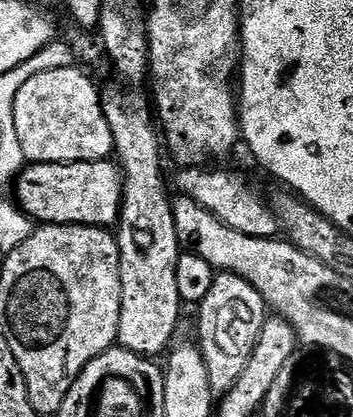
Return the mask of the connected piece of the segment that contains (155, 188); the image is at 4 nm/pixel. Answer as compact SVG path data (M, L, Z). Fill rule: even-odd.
M139 89L102 90L103 114L115 144L113 153L123 174L123 206L119 209L117 240L119 242L119 270L121 271L121 323L118 344L122 348L140 353L148 359L158 358L158 353L168 352L175 328L179 325L181 302L177 295L177 259L181 246L173 219L173 201L167 198L167 181L163 178L163 153L165 145L153 116L153 105L143 98Z

